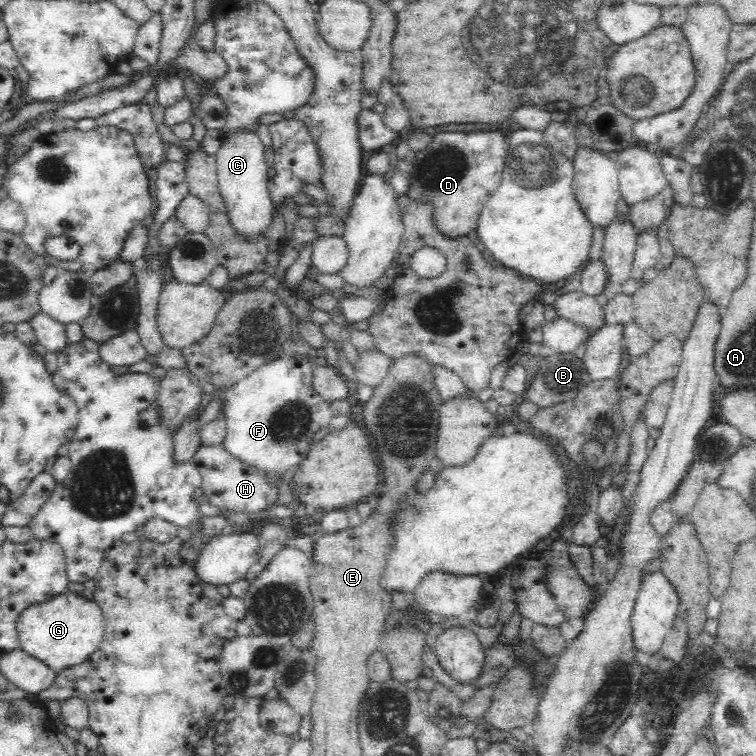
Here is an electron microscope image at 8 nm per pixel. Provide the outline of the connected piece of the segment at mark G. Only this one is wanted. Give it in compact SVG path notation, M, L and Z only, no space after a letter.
M67 590L48 600L30 604L17 620L20 648L49 665L54 672L81 664L98 650L105 633L105 620L96 601Z

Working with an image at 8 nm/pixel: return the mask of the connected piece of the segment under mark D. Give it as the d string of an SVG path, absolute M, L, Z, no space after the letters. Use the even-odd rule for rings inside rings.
M499 130L484 132L440 132L434 134L434 140L426 148L415 151L415 160L410 170L409 184L406 188L408 198L416 203L430 203L431 222L438 234L448 239L460 239L468 236L468 232L477 229L480 212L501 184L502 168L505 168L506 136Z

